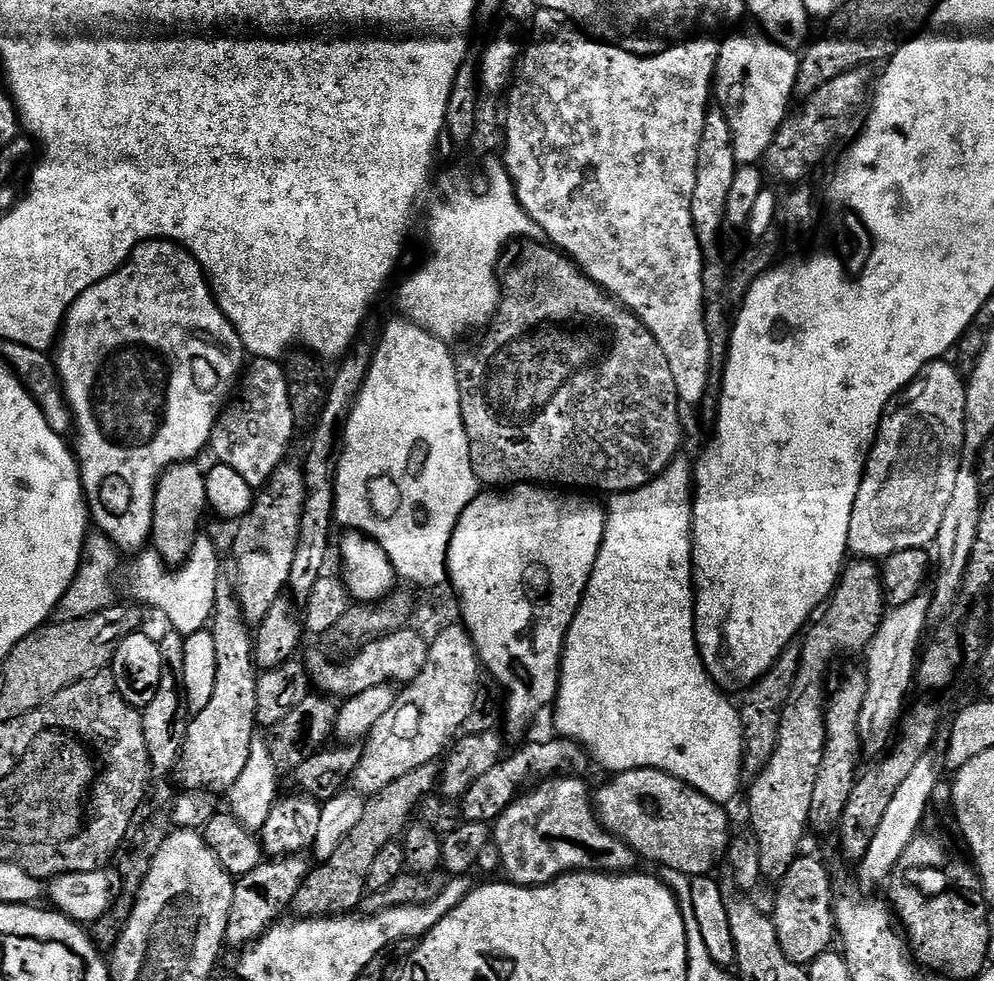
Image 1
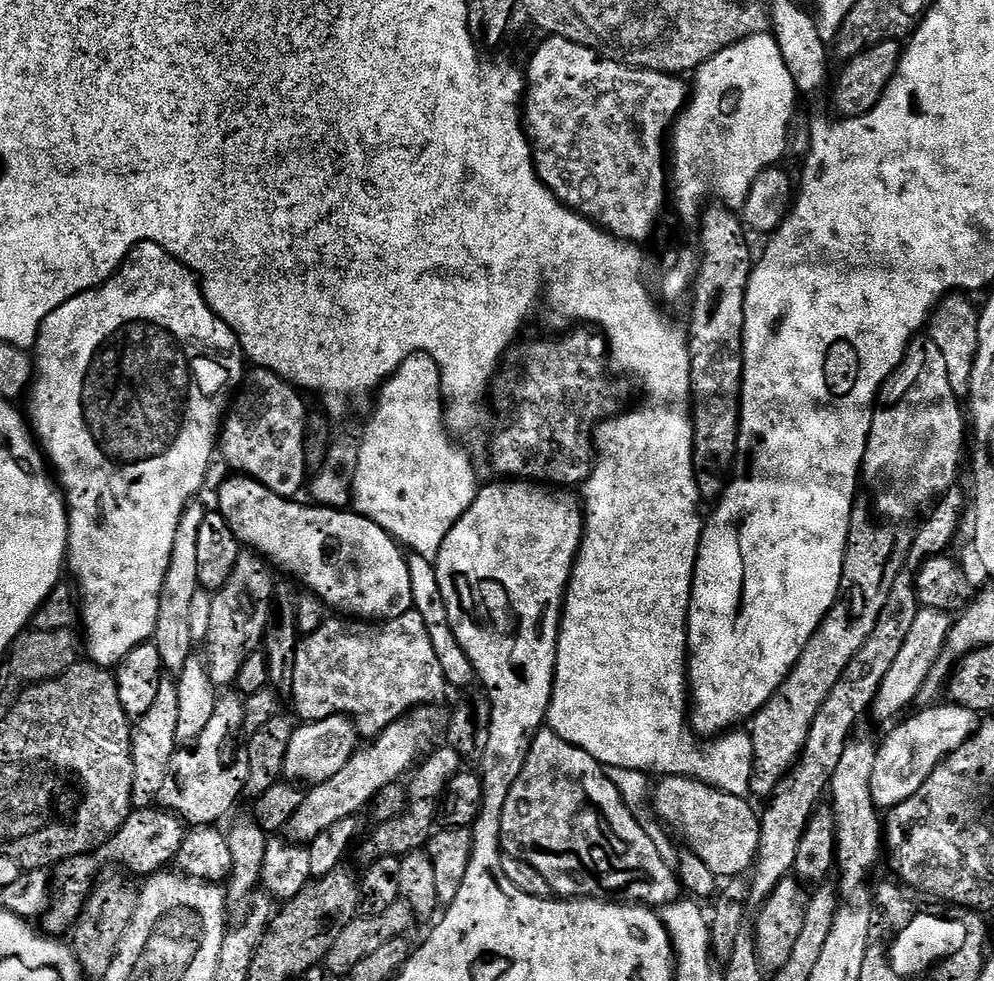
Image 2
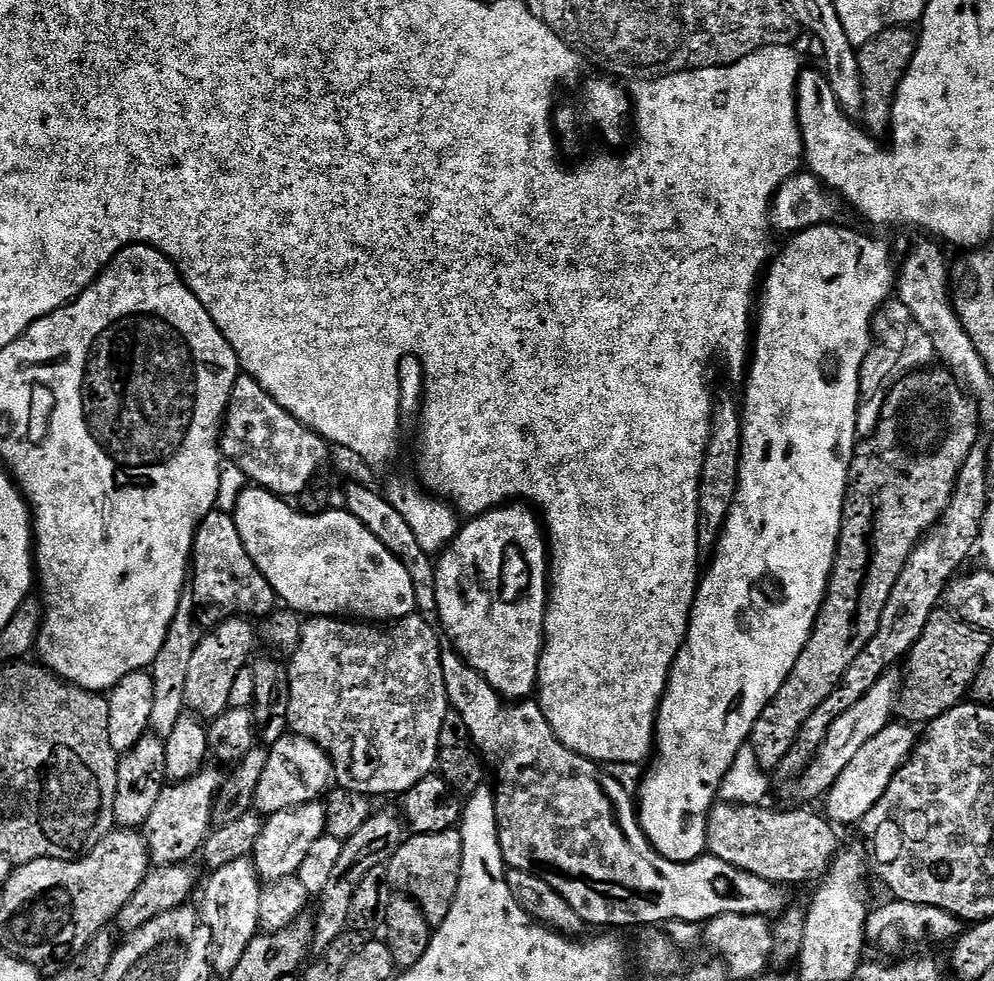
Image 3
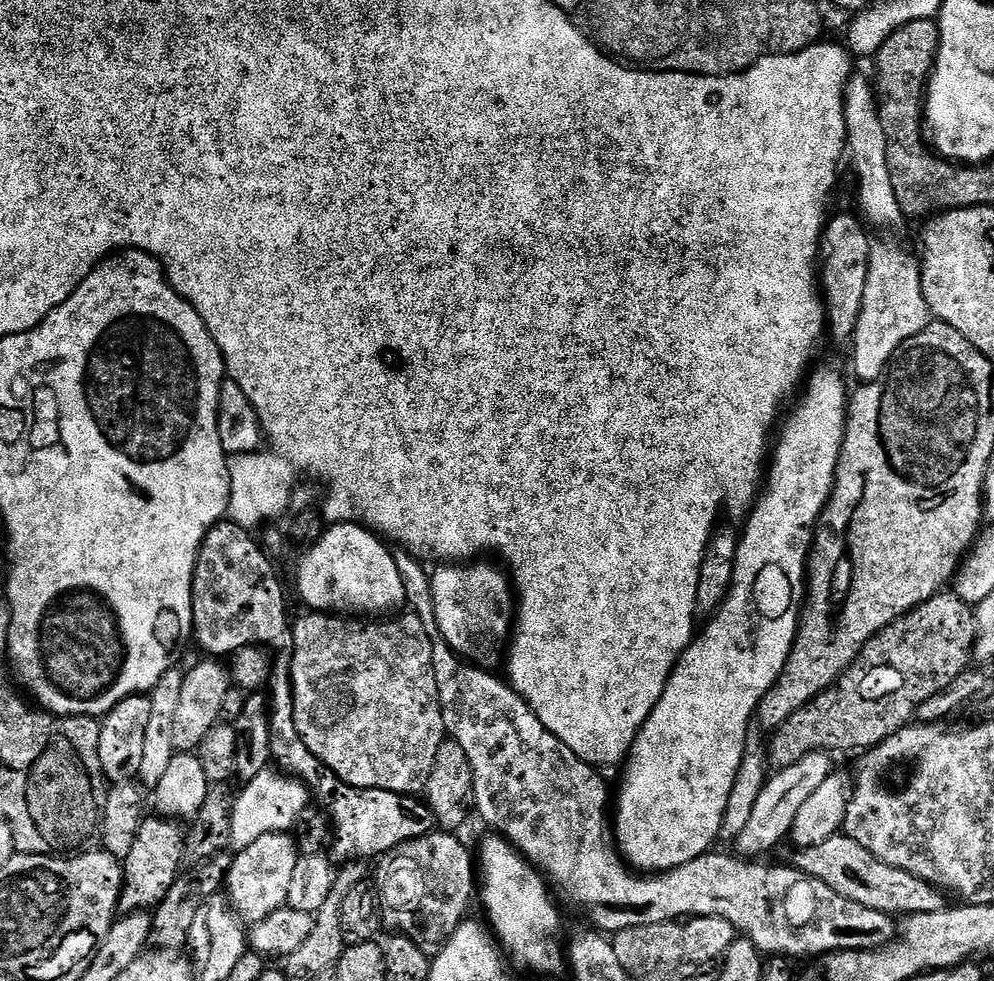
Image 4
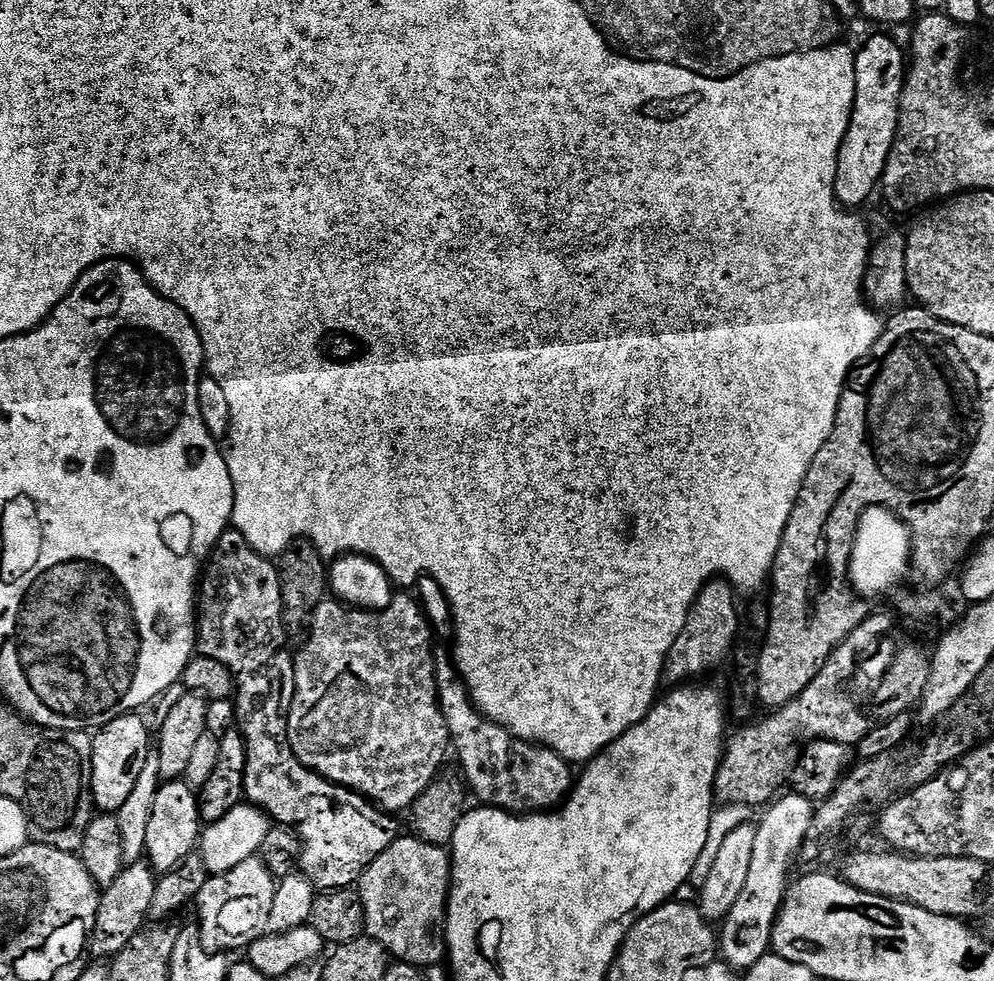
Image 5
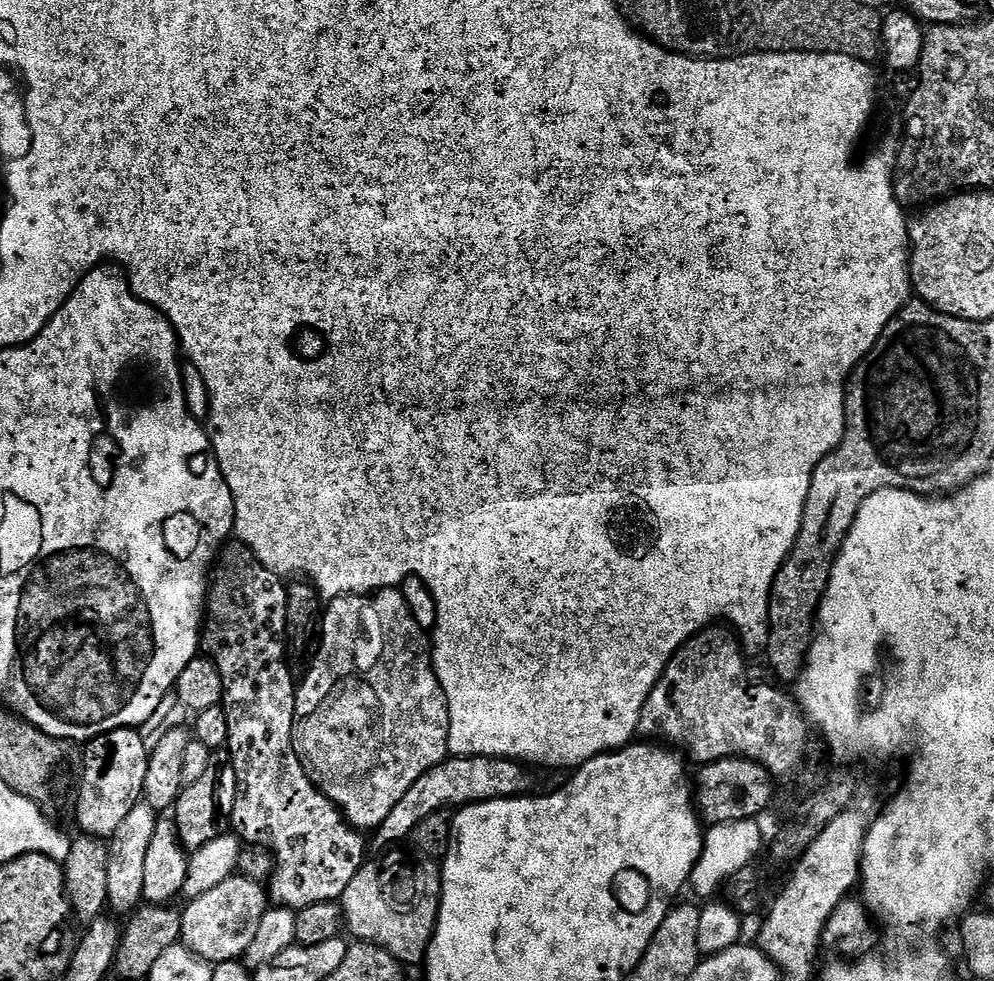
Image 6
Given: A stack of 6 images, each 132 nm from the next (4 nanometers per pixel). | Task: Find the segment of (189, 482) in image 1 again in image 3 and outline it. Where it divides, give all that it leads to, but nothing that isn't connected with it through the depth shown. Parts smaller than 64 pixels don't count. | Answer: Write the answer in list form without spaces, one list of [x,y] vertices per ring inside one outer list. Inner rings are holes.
[[[185,590],[180,595],[180,605],[174,614],[174,622],[170,622],[170,630],[166,634],[166,642],[162,642],[162,650],[158,650],[158,658],[154,658],[152,681],[154,682],[154,710],[150,710],[150,728],[155,735],[166,738],[178,726],[181,716],[185,715],[184,699],[186,698],[186,674],[190,661],[194,658],[194,650],[200,645],[194,606],[194,594]]]

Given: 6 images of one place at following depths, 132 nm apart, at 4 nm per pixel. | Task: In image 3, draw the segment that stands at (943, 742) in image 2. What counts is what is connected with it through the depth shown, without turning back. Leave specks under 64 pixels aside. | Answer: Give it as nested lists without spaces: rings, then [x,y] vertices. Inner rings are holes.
[[[893,722],[886,730],[882,730],[882,734],[874,734],[874,738],[870,738],[870,742],[866,742],[866,746],[862,746],[862,750],[858,750],[858,755],[851,760],[850,766],[846,766],[846,770],[842,770],[842,774],[838,774],[838,782],[834,782],[834,786],[826,797],[826,803],[828,803],[826,816],[833,825],[859,825],[860,821],[866,818],[866,814],[870,814],[870,810],[874,810],[878,798],[882,798],[882,794],[886,794],[892,779],[896,777],[896,772],[916,751],[918,743],[918,732],[917,736],[916,732],[917,729],[907,723]]]

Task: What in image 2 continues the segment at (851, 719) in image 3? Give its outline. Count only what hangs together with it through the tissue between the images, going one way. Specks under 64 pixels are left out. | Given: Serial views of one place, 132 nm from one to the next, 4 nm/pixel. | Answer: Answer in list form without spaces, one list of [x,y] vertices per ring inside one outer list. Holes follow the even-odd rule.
[[[921,607],[918,618],[914,620],[914,626],[910,629],[910,634],[906,636],[906,642],[902,645],[902,651],[898,653],[898,658],[894,666],[890,666],[890,674],[882,678],[882,686],[878,690],[876,700],[872,703],[871,715],[876,715],[880,720],[895,721],[899,712],[907,713],[913,703],[917,703],[922,686],[942,650],[946,646],[948,632],[952,628],[953,617],[948,612],[939,612],[933,608]]]

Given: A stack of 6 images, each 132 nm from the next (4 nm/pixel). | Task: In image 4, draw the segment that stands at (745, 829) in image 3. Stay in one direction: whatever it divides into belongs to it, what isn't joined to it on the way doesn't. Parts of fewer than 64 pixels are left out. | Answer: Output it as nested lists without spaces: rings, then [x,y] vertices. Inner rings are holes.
[[[846,835],[831,836],[826,838],[826,842],[811,844],[808,848],[799,849],[795,854],[795,867],[799,868],[805,877],[826,882],[826,886],[842,894],[842,898],[850,898],[850,902],[858,902],[858,906],[885,912],[887,916],[903,918],[914,914],[930,914],[946,906],[946,896],[941,889],[906,870],[898,870],[874,858],[874,854],[866,850],[866,846],[858,846],[858,842]]]

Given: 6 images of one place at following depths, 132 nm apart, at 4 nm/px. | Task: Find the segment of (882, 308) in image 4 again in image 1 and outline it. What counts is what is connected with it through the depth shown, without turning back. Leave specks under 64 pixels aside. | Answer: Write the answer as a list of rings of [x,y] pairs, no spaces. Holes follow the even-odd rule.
[[[944,358],[930,361],[884,409],[884,417],[880,419],[880,428],[864,467],[864,477],[858,486],[858,498],[854,498],[854,510],[850,514],[848,550],[853,557],[880,562],[902,550],[928,548],[936,543],[946,506],[953,497],[963,454],[968,397],[965,377],[955,363],[948,362]]]

